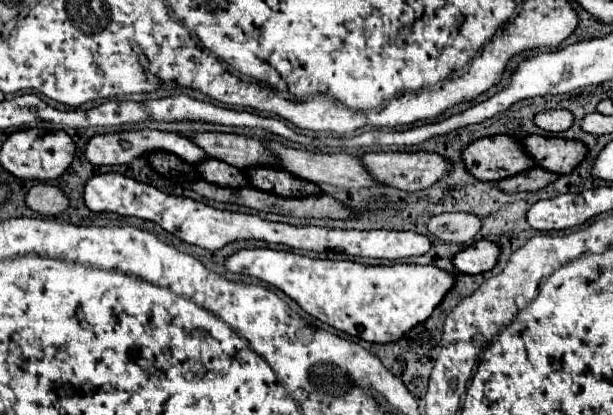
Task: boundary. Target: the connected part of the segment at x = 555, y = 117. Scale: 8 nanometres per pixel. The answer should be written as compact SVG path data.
M550 109L550 111L542 111L534 117L534 123L544 129L544 131L566 131L572 125L572 113L566 109Z

